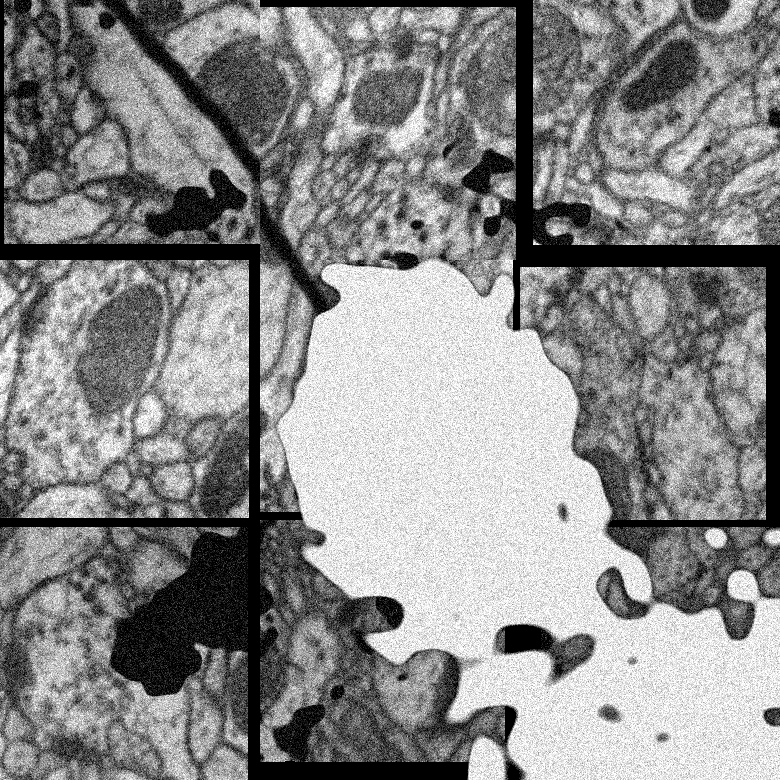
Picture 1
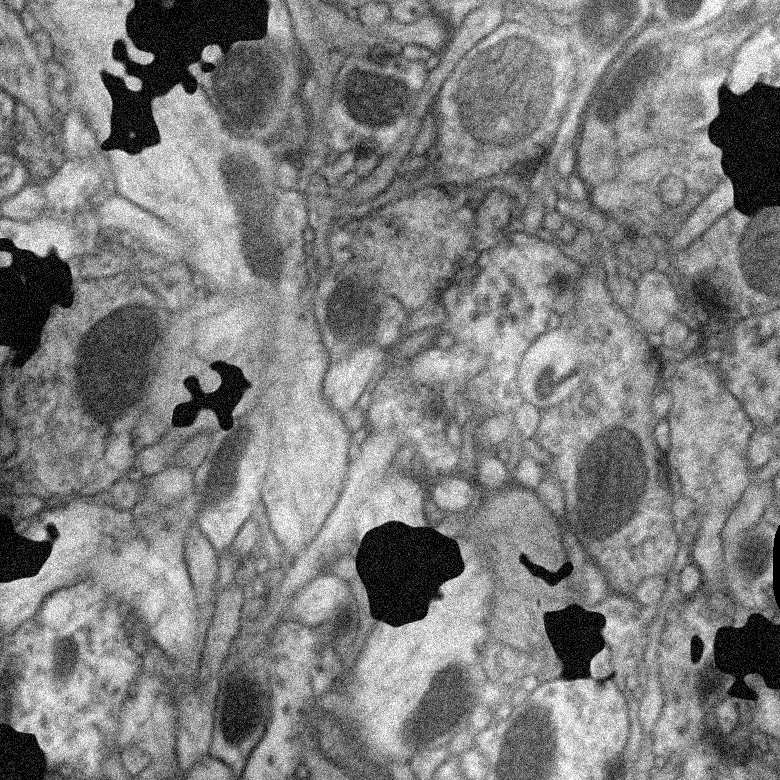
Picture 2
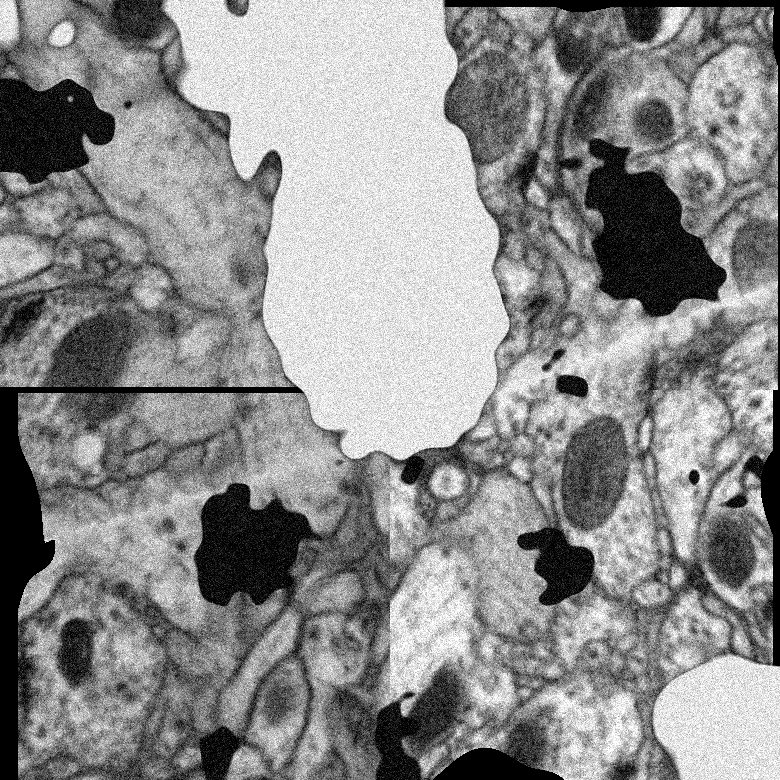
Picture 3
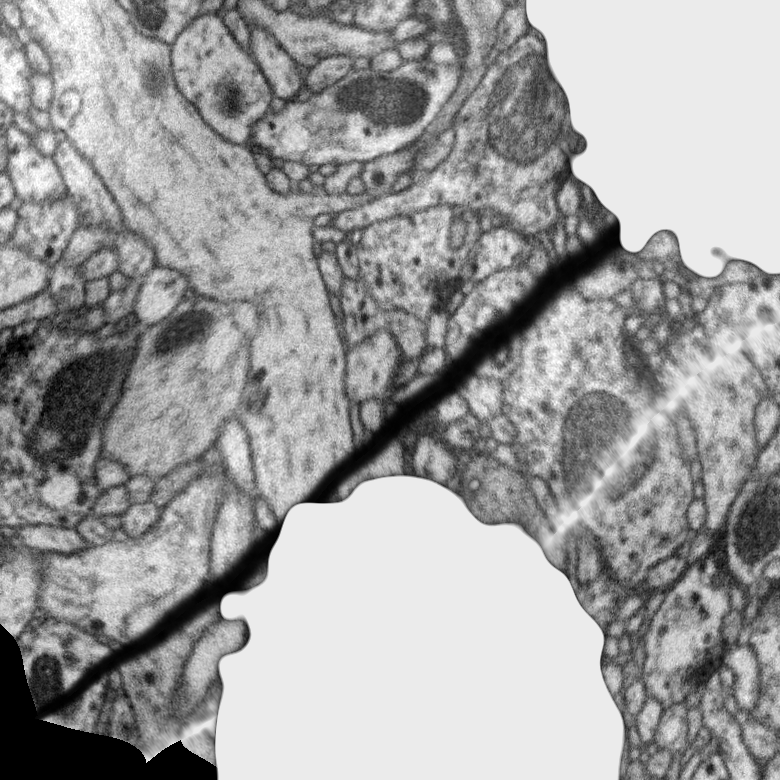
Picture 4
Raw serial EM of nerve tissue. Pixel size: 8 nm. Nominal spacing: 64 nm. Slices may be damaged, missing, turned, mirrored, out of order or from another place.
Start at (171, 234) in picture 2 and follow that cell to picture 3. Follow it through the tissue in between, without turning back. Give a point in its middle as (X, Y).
(129, 247)

